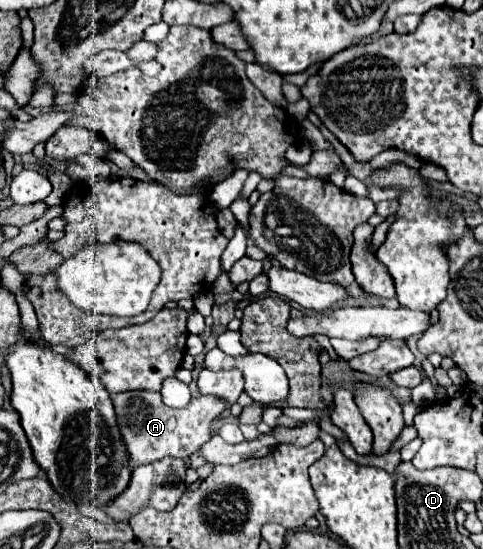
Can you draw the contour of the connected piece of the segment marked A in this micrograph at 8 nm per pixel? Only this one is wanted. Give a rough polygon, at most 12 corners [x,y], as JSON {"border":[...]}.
{"border":[[154,391],[110,395],[132,467],[186,459],[226,409]]}

